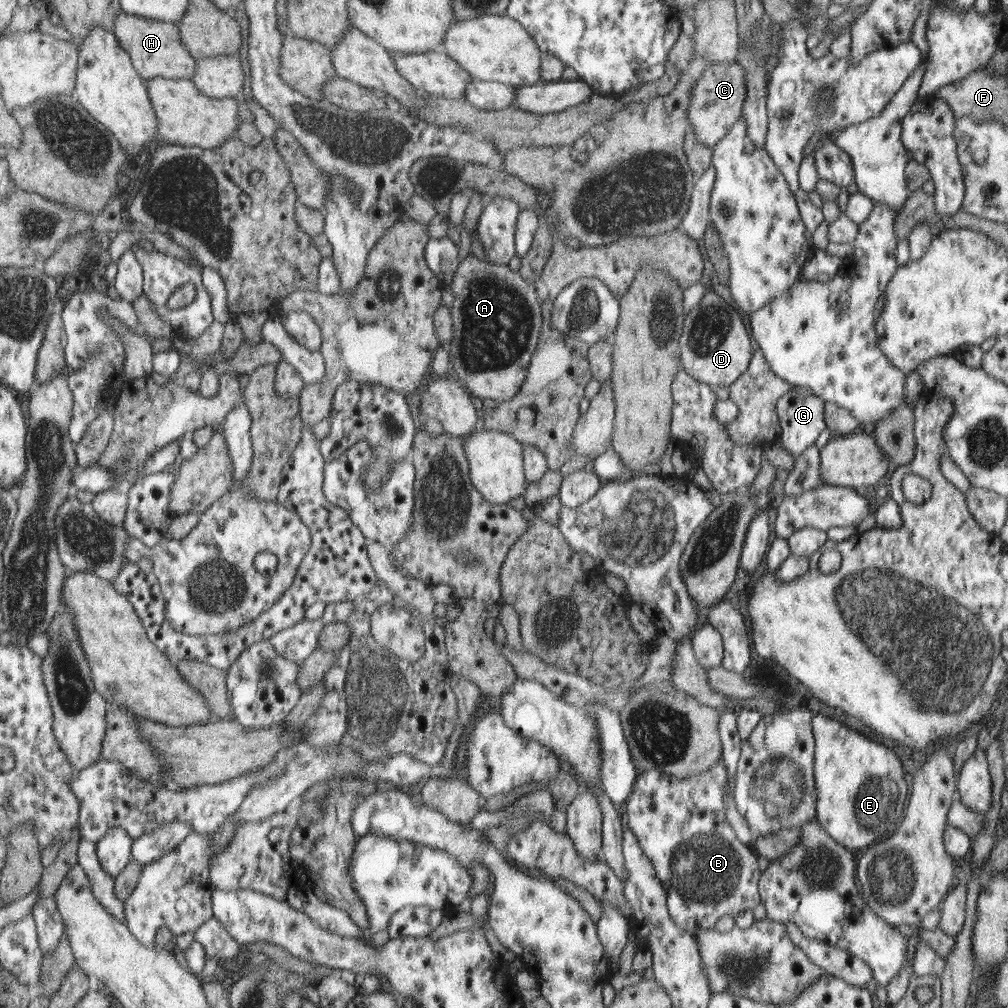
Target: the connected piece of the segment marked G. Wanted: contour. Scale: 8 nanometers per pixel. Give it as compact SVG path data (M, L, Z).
M788 390L779 399L778 415L781 434L778 440L786 452L793 457L802 454L811 444L815 444L820 432L827 427L824 418L825 400L813 394L802 394Z

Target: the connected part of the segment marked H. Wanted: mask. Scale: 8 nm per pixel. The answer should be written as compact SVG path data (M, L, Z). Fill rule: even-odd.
M119 12L112 30L122 46L131 55L136 72L144 80L156 77L165 79L190 79L195 73L196 58L188 52L180 41L179 28L170 21L159 21L143 16Z

